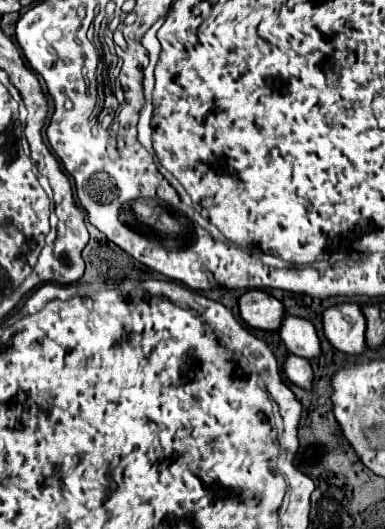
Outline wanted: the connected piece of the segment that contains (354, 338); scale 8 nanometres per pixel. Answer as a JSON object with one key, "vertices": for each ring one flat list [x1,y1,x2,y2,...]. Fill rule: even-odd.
{"vertices":[[336,303,322,313,324,335,340,351,358,355,364,351,366,319,356,303]]}

